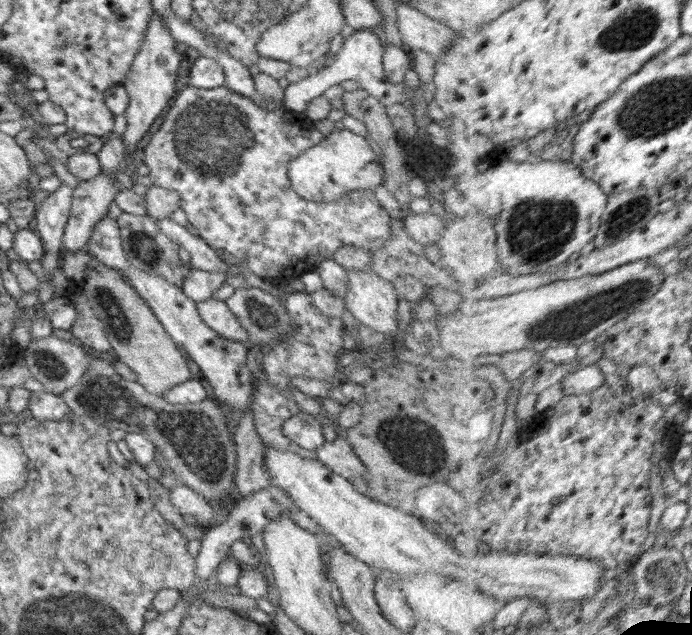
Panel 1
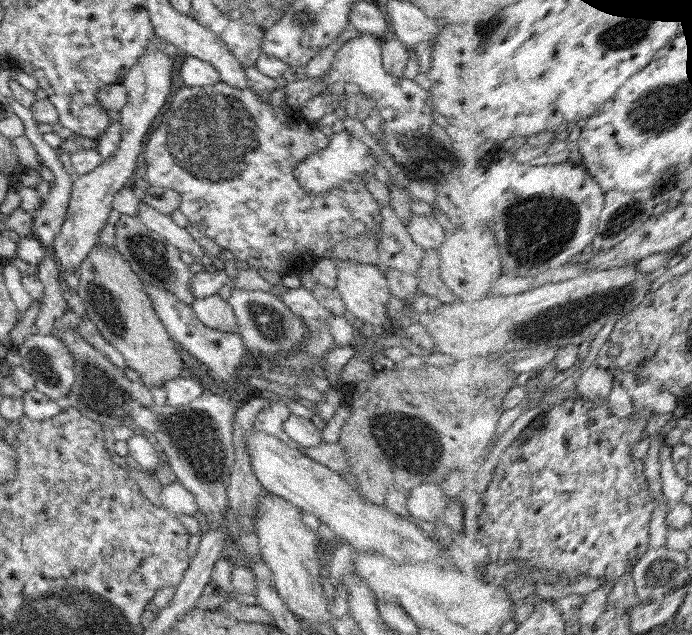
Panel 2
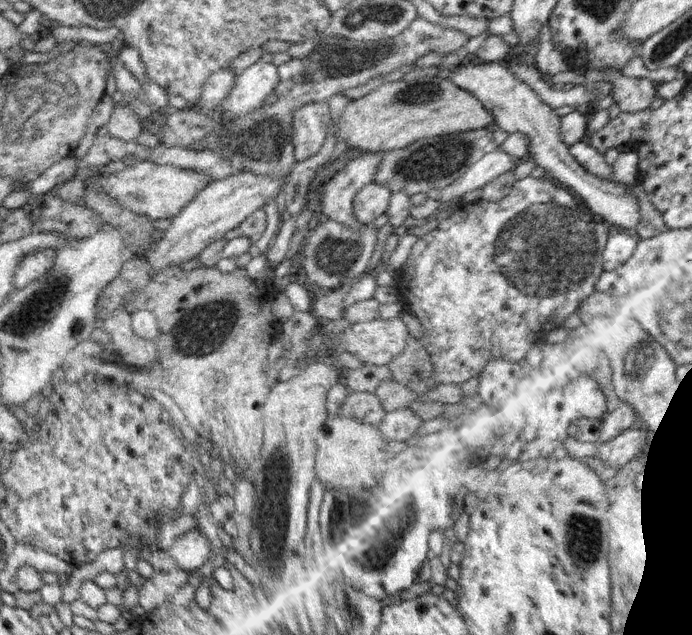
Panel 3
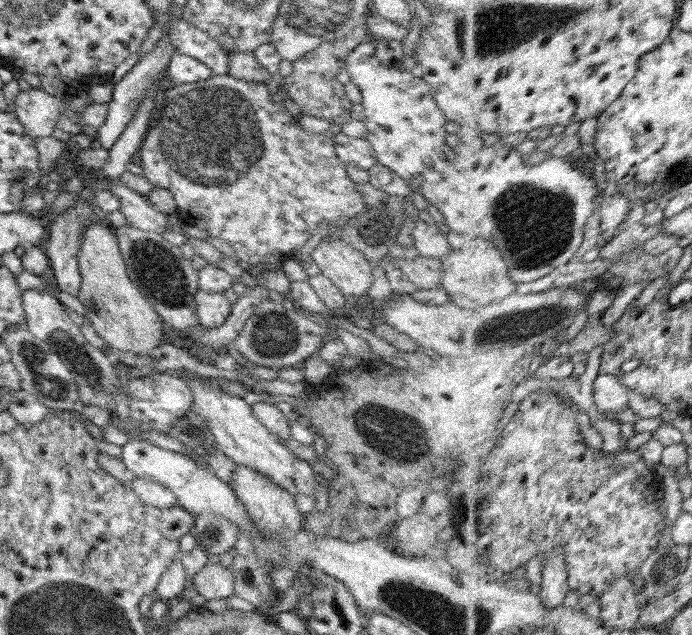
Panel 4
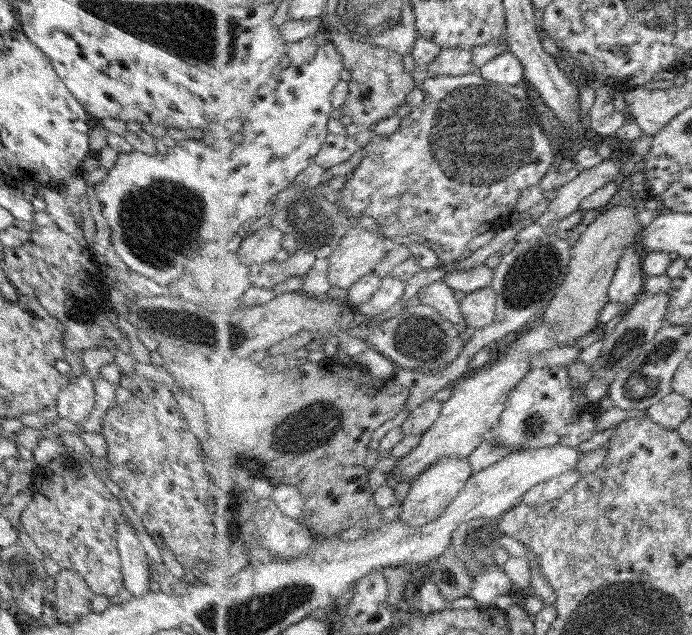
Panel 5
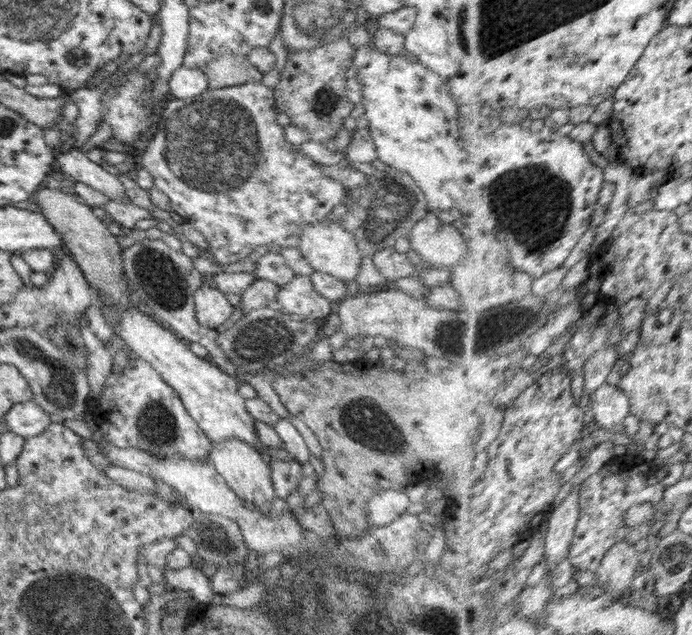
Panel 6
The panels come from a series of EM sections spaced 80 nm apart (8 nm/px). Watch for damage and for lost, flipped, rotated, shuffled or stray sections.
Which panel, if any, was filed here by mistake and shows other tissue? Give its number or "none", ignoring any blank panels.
none

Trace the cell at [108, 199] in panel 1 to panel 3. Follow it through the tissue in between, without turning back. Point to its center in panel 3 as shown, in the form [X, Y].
[516, 109]

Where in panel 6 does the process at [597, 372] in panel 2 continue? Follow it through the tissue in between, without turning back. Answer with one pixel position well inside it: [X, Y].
[612, 407]

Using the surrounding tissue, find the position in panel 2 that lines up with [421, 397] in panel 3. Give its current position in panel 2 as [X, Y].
[394, 226]

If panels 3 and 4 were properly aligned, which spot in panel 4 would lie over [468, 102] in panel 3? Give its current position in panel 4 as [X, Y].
[92, 259]

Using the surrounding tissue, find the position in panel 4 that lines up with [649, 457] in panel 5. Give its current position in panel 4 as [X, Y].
[42, 457]

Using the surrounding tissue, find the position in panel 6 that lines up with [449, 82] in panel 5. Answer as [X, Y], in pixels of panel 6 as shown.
[242, 95]

